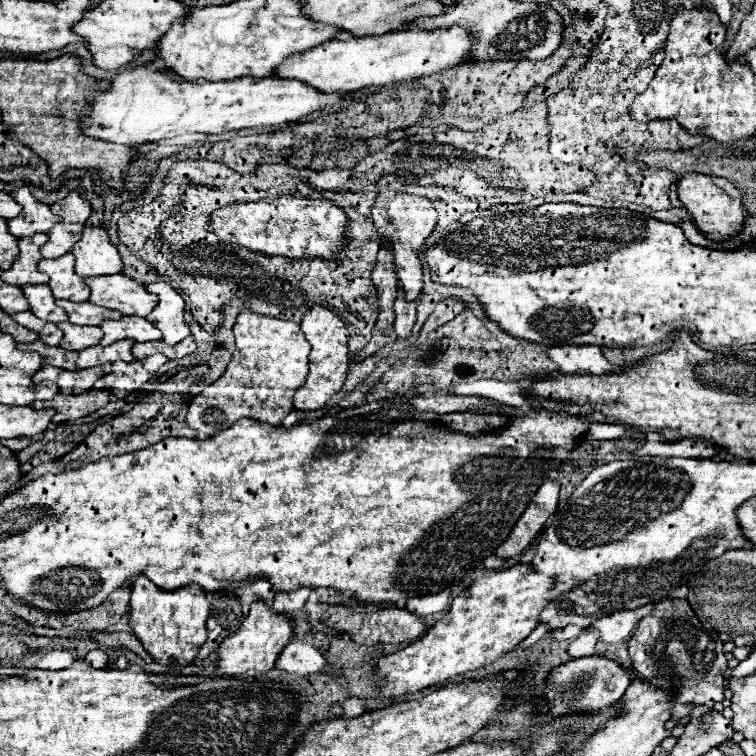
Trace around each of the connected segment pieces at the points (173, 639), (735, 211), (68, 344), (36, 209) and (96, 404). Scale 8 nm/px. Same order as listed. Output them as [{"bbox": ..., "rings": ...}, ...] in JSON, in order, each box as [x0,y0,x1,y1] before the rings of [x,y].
[{"bbox":[130,575,210,669],"rings":[[[138,575],[132,585],[130,597],[132,633],[142,643],[146,653],[166,669],[170,669],[172,665],[184,667],[196,659],[202,643],[206,641],[208,611],[210,605],[206,593],[198,585],[188,585],[176,591],[162,591],[144,575]]]},{"bbox":[678,173,748,241],"rings":[[[688,173],[678,181],[678,197],[684,209],[690,213],[694,225],[714,241],[728,241],[730,237],[738,235],[746,223],[748,213],[742,205],[742,195],[728,179]]]},{"bbox":[58,321,102,351],"rings":[[[64,321],[58,323],[58,329],[64,333],[60,347],[68,349],[68,351],[82,351],[88,347],[94,347],[100,343],[102,339],[102,331],[100,327],[72,327],[72,323]]]},{"bbox":[8,185,60,239],"rings":[[[26,185],[12,191],[12,199],[16,199],[16,203],[22,207],[22,213],[8,221],[10,233],[18,239],[34,233],[48,233],[60,221],[60,217],[54,215],[48,205],[40,203]]]},{"bbox":[30,391,110,423],"rings":[[[86,391],[84,395],[62,395],[58,393],[50,401],[34,401],[30,407],[34,409],[54,409],[56,415],[52,417],[52,423],[68,423],[82,419],[96,409],[104,407],[110,401],[108,391]]]}]

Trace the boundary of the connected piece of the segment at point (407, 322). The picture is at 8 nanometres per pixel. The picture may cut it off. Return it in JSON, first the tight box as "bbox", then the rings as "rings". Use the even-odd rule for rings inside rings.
{"bbox":[394,297,416,337],"rings":[[[398,297],[396,305],[394,305],[394,311],[396,311],[396,321],[394,321],[394,331],[398,337],[408,337],[414,323],[416,323],[416,303],[414,301],[408,301],[402,297]]]}

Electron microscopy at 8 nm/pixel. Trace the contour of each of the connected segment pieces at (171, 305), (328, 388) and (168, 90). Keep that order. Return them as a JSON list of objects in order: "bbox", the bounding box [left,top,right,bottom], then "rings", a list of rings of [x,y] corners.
[{"bbox":[146,283,190,345],"rings":[[[150,283],[146,285],[146,291],[152,291],[160,299],[154,311],[146,319],[164,333],[162,341],[168,345],[176,345],[184,337],[188,337],[190,329],[184,321],[186,303],[182,295],[176,289],[172,289],[168,283]]]},{"bbox":[294,305,350,411],"rings":[[[314,305],[312,309],[308,309],[302,315],[300,327],[302,327],[306,339],[310,341],[312,351],[310,351],[310,371],[308,371],[306,383],[300,389],[300,395],[296,395],[296,399],[294,399],[294,407],[298,411],[314,411],[314,409],[324,407],[328,403],[328,399],[334,397],[344,385],[346,371],[350,365],[350,353],[346,347],[348,329],[336,313],[332,313],[330,309],[326,309],[322,305]]]},{"bbox":[78,67,342,145],"rings":[[[136,67],[116,73],[102,95],[90,101],[90,115],[78,125],[84,135],[122,143],[144,145],[184,133],[226,133],[244,127],[280,127],[298,121],[326,105],[340,105],[342,95],[326,95],[300,81],[276,77],[240,77],[232,81],[174,81],[160,71]]]}]

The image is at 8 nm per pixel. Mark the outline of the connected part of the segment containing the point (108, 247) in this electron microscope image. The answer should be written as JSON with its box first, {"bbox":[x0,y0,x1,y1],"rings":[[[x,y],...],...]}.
{"bbox":[72,227,122,279],"rings":[[[84,227],[80,241],[72,247],[72,253],[76,257],[76,273],[84,279],[122,271],[118,249],[110,243],[108,233],[100,227]]]}

